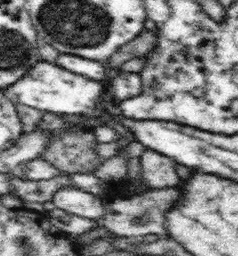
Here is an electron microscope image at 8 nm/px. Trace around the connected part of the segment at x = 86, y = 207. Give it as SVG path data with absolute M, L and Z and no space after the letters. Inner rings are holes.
M75 186L60 187L52 197L55 207L73 215L80 215L100 223L106 210L101 204L101 197L75 188Z

